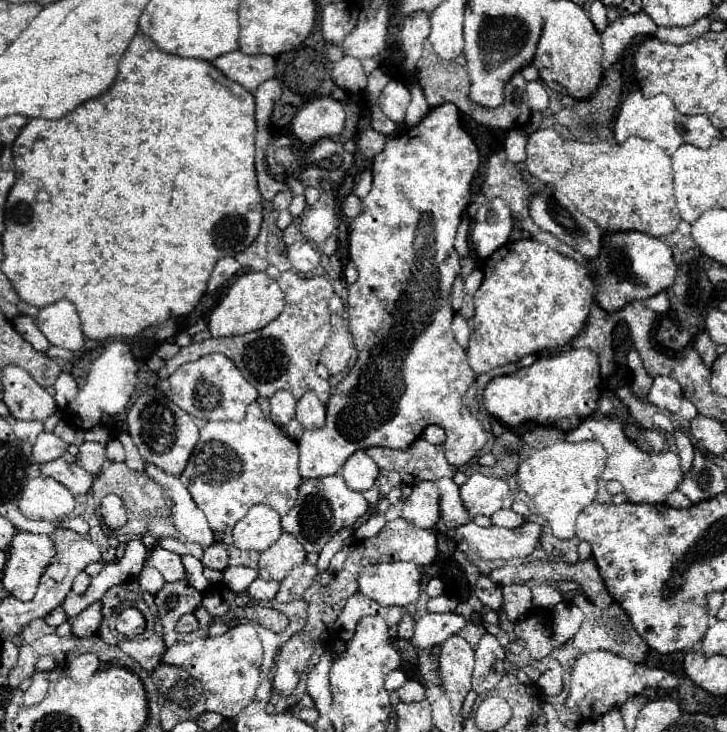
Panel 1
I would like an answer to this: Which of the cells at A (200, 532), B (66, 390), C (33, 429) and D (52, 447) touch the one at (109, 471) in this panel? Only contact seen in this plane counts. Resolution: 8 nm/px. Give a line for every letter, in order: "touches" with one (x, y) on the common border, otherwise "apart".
A: touches (167, 498)
B: apart
C: apart
D: apart

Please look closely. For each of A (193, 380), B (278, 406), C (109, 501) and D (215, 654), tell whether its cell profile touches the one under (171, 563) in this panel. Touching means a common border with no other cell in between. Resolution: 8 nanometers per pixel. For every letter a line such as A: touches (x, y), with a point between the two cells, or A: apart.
A: apart
B: apart
C: apart
D: apart

